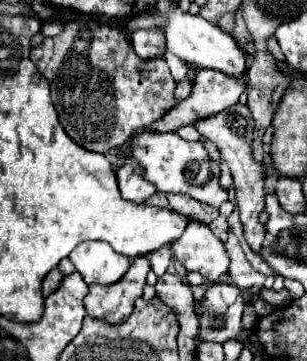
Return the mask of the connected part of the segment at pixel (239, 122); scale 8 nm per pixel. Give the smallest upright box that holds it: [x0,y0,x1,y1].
[195,104,265,254]

